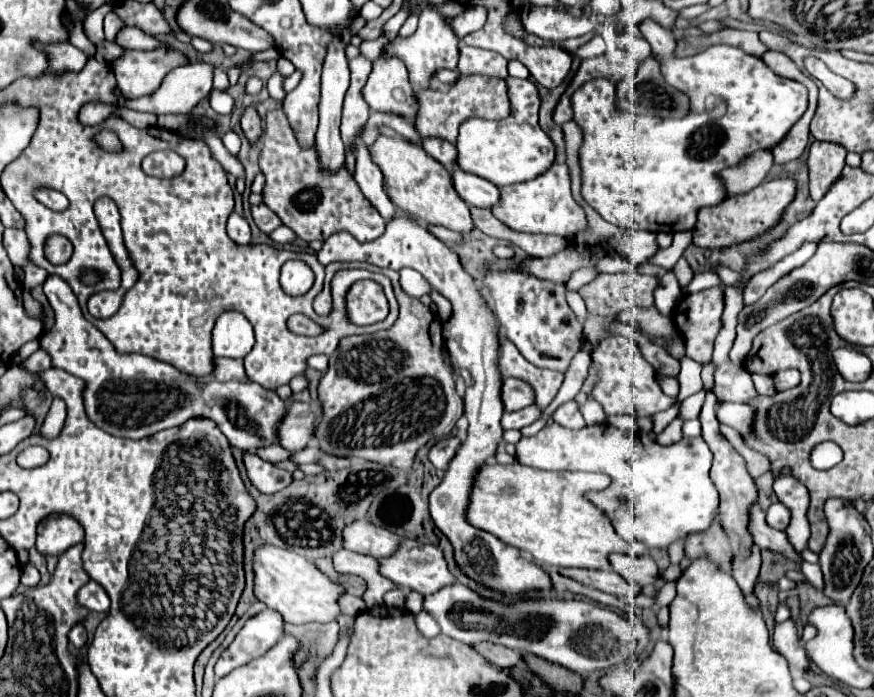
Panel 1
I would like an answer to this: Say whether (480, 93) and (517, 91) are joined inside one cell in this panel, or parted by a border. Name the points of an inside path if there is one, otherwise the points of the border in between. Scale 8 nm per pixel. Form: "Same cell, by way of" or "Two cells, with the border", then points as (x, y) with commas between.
Two cells, with the border (455, 144), (459, 127), (467, 119), (503, 120), (510, 115), (508, 85), (505, 80)

